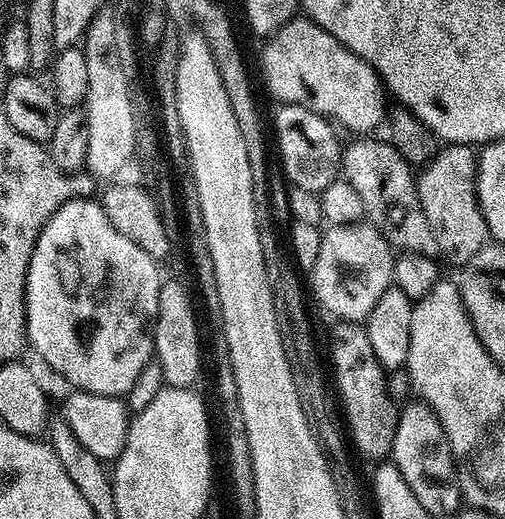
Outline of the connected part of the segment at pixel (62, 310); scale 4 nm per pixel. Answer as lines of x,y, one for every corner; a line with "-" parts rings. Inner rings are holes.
72,199
66,201
46,223
39,233
37,243
33,247
33,255
29,259
29,271
25,279
25,295
27,296
27,340
30,348
35,348
35,353
55,373
60,373
65,380
76,390
85,393
96,393
106,397
122,398
137,383
137,375
146,365
152,364
155,351
155,334
153,326
157,315
157,303
159,302
159,287
161,276
156,258
150,257
144,249
137,247
133,239
125,239
121,231
109,223
109,215
105,215
102,204
98,200
83,201
84,199

